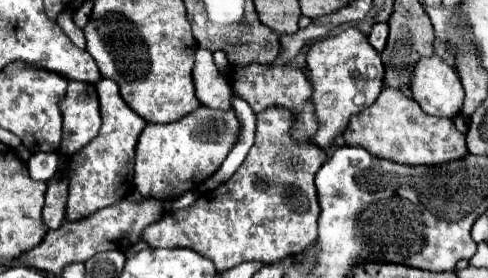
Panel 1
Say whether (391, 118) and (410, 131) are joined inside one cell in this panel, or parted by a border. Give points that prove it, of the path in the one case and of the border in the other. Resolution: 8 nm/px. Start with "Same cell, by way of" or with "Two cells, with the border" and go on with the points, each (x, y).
Same cell, by way of (402, 121)

